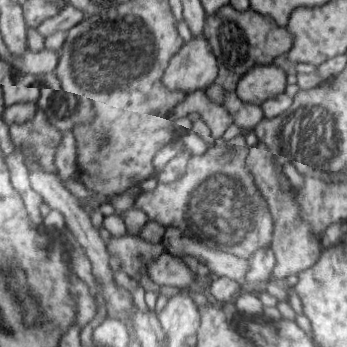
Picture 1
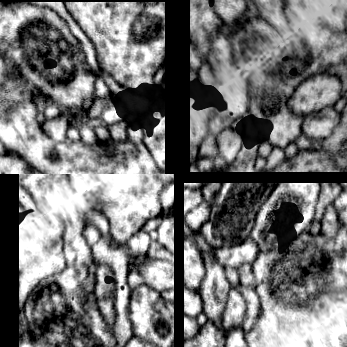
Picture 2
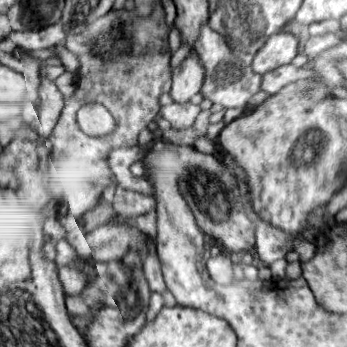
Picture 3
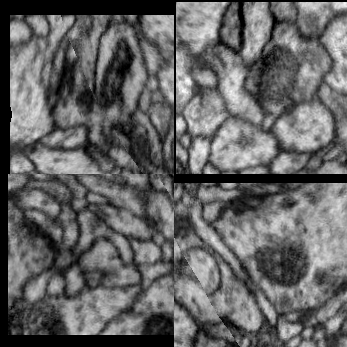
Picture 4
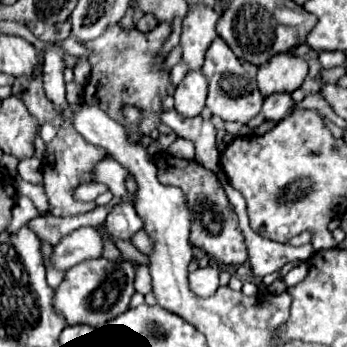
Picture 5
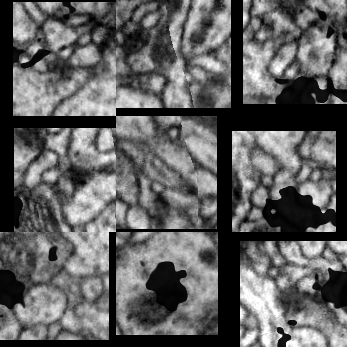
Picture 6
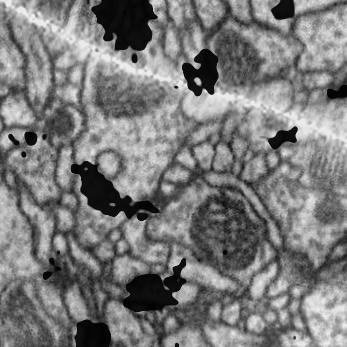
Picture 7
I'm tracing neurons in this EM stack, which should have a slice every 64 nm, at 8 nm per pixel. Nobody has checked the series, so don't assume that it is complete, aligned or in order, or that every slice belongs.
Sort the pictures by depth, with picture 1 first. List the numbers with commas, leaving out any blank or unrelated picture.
1, 7, 2, 3, 5, 6, 4

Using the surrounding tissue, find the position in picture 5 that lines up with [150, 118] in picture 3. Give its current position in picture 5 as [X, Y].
[155, 127]

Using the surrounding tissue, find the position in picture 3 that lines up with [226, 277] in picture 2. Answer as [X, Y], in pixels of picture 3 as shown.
[35, 54]

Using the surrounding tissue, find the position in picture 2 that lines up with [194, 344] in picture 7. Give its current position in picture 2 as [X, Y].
[22, 164]

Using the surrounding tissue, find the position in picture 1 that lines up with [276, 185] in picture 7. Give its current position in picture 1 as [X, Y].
[276, 166]

